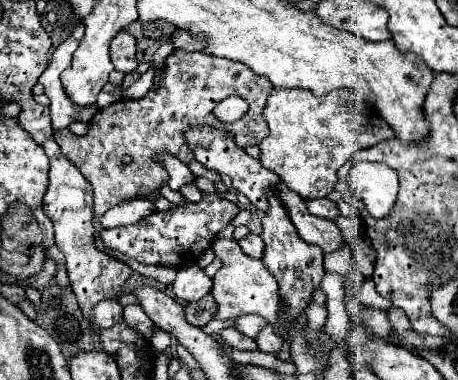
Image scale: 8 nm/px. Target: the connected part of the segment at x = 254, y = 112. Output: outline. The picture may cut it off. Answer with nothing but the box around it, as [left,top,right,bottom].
[55,50,271,216]

